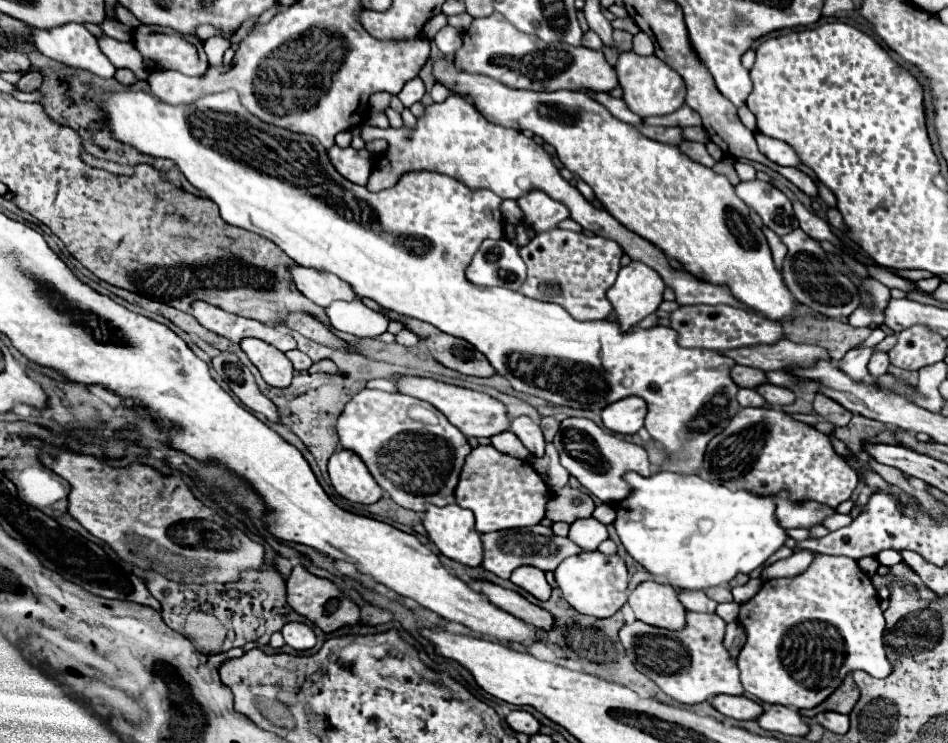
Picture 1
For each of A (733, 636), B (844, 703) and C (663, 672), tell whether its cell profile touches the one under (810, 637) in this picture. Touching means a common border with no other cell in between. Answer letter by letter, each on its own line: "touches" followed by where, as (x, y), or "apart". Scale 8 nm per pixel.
A: touches (745, 635)
B: touches (827, 697)
C: touches (739, 676)

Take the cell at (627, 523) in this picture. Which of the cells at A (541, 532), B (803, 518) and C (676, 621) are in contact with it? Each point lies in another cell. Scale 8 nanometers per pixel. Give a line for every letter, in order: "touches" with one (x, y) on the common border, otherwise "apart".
A: apart
B: touches (775, 514)
C: touches (665, 583)

